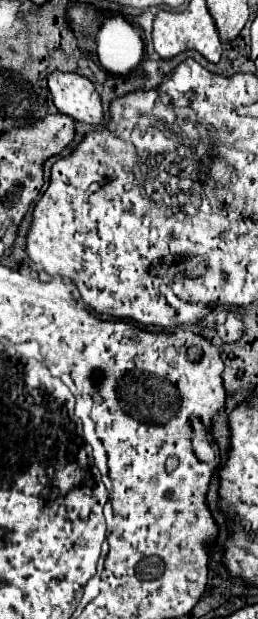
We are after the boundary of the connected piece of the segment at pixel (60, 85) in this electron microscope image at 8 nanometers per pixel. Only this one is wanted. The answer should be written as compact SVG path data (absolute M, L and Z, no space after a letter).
M52 72L48 88L56 108L80 122L98 124L102 120L100 94L94 84L78 72Z

